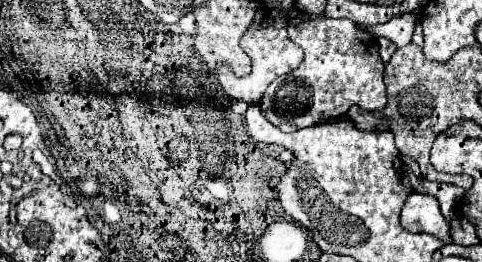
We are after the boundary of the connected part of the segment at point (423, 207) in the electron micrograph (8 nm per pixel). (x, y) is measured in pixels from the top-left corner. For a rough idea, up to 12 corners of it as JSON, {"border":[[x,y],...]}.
{"border":[[412,193],[400,225],[450,243],[450,223],[434,195]]}

